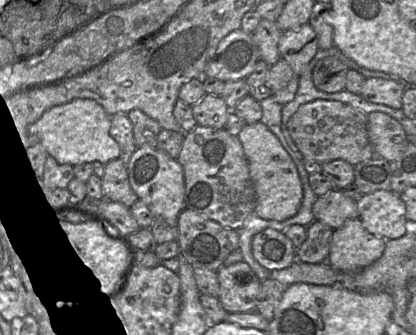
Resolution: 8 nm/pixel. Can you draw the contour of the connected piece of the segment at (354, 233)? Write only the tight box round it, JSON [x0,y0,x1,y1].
[327,217,386,272]

